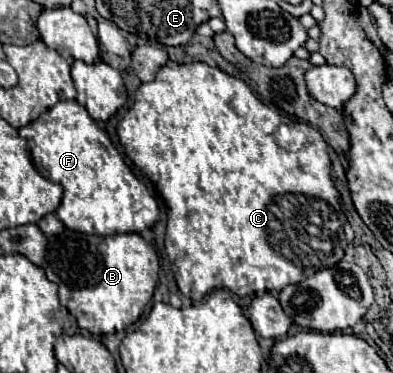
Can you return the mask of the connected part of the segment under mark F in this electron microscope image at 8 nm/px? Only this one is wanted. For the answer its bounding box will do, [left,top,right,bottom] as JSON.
[18,101,160,235]

